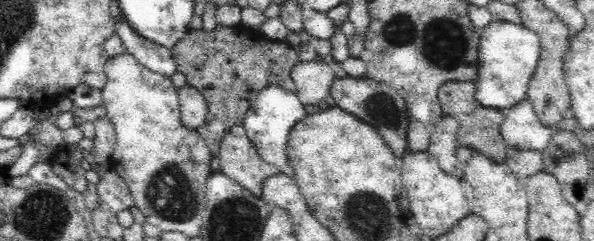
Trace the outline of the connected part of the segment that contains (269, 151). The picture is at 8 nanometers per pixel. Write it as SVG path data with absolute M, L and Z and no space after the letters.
M279 85L266 86L254 98L242 123L247 130L249 141L255 146L265 163L275 166L280 172L291 177L294 176L294 172L289 165L287 144L291 129L300 120L306 118L307 114L303 105L294 92L289 92Z

